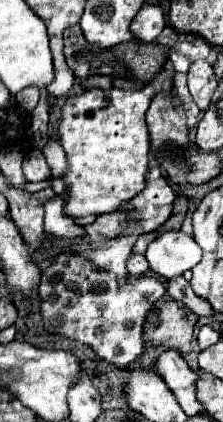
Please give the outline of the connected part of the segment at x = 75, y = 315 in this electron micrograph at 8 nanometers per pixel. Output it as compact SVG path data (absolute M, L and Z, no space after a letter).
M61 252L43 272L39 284L43 328L79 344L87 344L93 352L123 370L145 352L143 326L147 314L165 294L165 286L151 276L129 276L123 284L107 270L97 270L87 258Z

